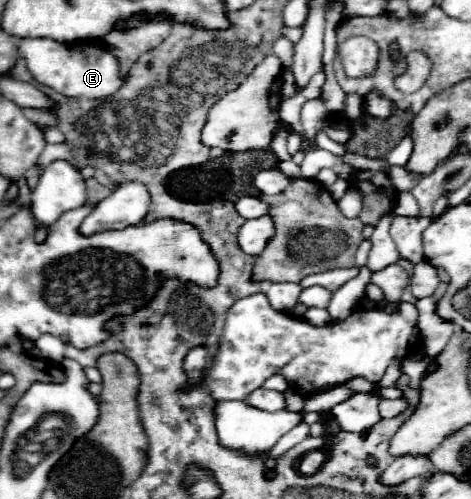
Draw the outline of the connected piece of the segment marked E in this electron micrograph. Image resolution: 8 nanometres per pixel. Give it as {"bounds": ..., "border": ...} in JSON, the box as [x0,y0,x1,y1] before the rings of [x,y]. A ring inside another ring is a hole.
{"bounds":[17,39,123,101],"border":[[[17,39],[17,47],[19,47],[21,57],[27,61],[27,69],[37,79],[37,83],[41,83],[41,85],[45,85],[61,95],[97,101],[97,99],[107,99],[109,95],[115,95],[121,89],[123,77],[119,71],[117,57],[113,53],[109,53],[105,47],[99,47],[99,43],[97,43],[97,49],[89,49],[91,43],[89,45],[87,43],[67,45],[67,43],[57,43],[55,39]]]}

